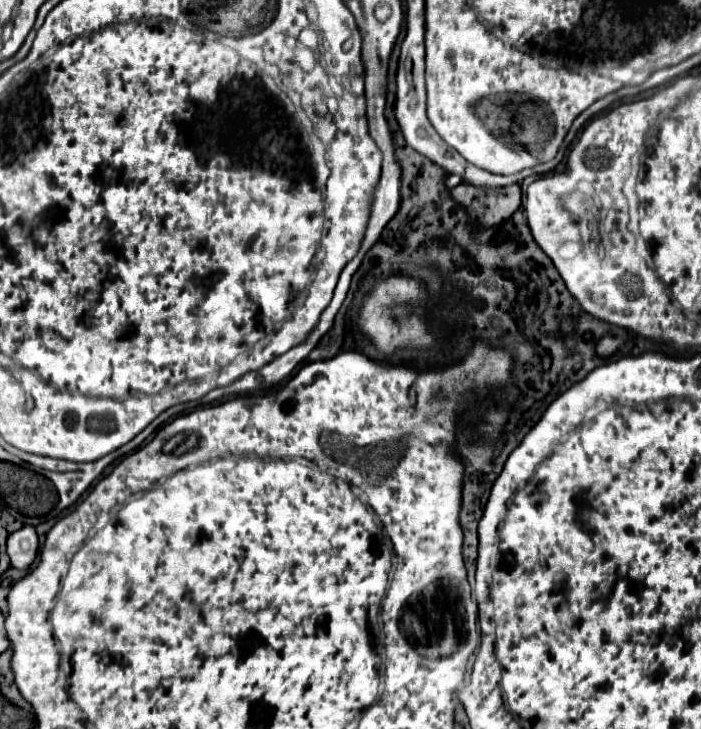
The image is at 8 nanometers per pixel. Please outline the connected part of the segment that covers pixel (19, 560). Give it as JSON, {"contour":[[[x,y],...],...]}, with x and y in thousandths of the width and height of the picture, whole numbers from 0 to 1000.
{"contour":[[[44,720],[21,728],[10,739],[10,759],[16,764],[16,778],[21,781],[41,781],[53,764],[53,731]]]}

